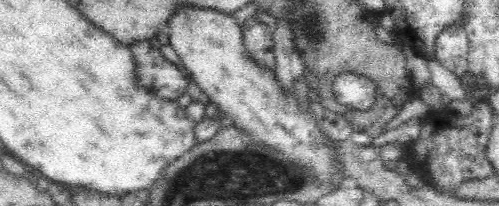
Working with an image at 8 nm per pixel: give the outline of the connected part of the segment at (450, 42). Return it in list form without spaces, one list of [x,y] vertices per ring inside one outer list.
[[[463,21],[443,28],[435,38],[435,59],[455,75],[468,70],[469,39],[462,24]]]

